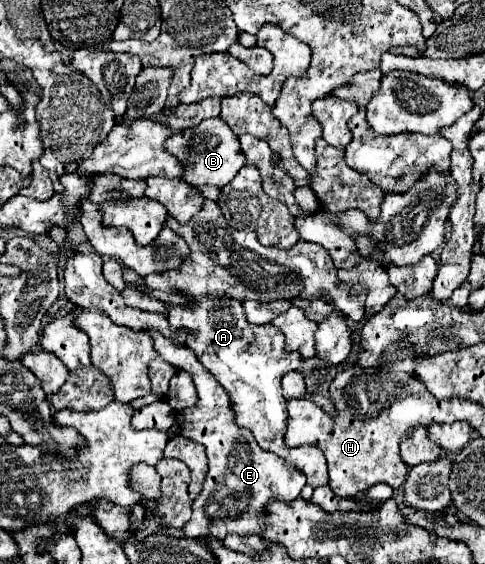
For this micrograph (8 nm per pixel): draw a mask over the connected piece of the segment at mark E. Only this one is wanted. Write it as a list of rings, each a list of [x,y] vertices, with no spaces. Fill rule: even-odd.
[[[150,331],[154,339],[154,347],[158,355],[172,363],[174,367],[180,367],[186,371],[196,385],[200,401],[196,407],[184,409],[176,415],[176,421],[180,425],[180,435],[186,439],[198,441],[206,447],[208,455],[208,477],[204,481],[204,489],[198,495],[198,499],[192,503],[192,519],[184,525],[186,537],[214,537],[224,539],[226,535],[260,535],[268,523],[268,511],[266,505],[272,499],[280,501],[294,501],[302,487],[306,485],[306,477],[294,469],[292,465],[286,465],[278,455],[272,455],[258,447],[252,433],[248,429],[240,429],[230,411],[230,397],[220,387],[220,383],[200,365],[194,351],[176,345],[172,339],[160,335],[158,331]]]

